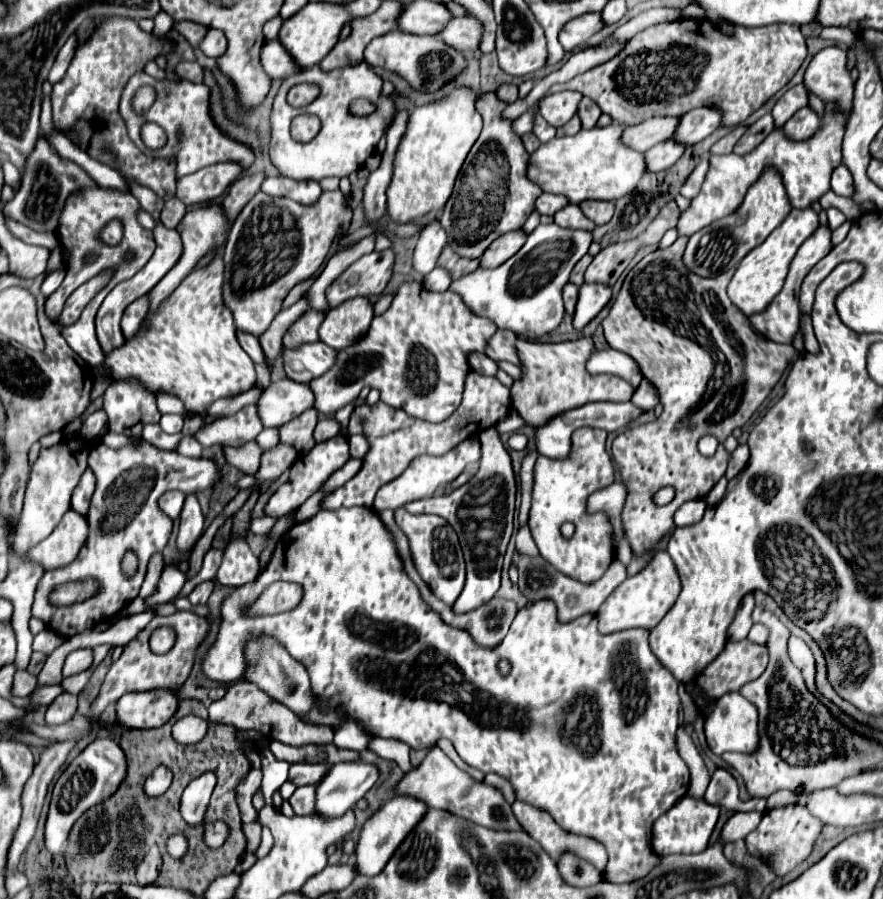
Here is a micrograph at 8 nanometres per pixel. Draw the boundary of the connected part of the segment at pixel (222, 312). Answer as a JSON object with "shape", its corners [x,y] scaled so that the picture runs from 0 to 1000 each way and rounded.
{"shape":[[[242,285],[242,289],[233,296],[222,298],[217,305],[208,309],[208,314],[197,323],[197,327],[183,338],[179,349],[172,352],[172,363],[163,369],[156,369],[140,385],[131,387],[122,394],[118,405],[125,409],[127,418],[134,423],[136,418],[152,418],[161,423],[174,439],[179,436],[197,436],[208,447],[211,461],[224,461],[227,465],[236,463],[236,452],[247,443],[279,436],[290,429],[290,409],[283,403],[283,396],[274,389],[267,378],[267,363],[260,345],[256,345],[251,336],[251,285]]]}

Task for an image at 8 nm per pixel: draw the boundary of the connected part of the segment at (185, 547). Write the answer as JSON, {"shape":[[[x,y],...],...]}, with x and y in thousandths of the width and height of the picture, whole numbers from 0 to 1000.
{"shape":[[[222,549],[211,552],[206,572],[204,572],[204,587],[202,587],[202,598],[199,598],[199,610],[208,616],[217,612],[222,601],[229,596],[231,590],[231,574],[224,561]]]}

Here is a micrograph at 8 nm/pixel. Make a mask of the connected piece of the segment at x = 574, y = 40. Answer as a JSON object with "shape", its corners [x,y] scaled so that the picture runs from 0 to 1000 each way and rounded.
{"shape":[[[668,13],[661,18],[650,20],[650,24],[643,24],[639,33],[634,36],[634,49],[646,58],[657,49],[664,49],[668,40],[677,38],[684,31],[684,22],[680,13]]]}

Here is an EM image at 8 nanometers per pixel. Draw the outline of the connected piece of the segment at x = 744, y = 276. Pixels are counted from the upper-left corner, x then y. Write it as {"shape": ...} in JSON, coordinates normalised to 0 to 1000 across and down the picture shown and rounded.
{"shape":[[[913,231],[913,234],[897,234],[888,247],[861,271],[856,274],[836,296],[827,318],[824,318],[824,329],[827,334],[845,349],[856,349],[856,347],[863,347],[872,334],[883,325],[888,311],[890,311],[890,305],[892,305],[892,298],[895,298],[895,291],[899,289],[904,276],[908,274],[908,269],[920,263],[926,254],[926,238],[920,234],[920,231]]]}

